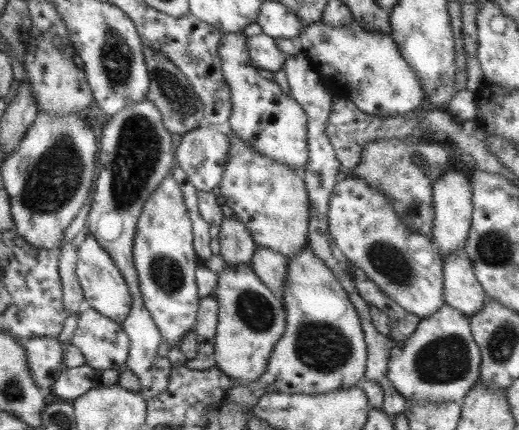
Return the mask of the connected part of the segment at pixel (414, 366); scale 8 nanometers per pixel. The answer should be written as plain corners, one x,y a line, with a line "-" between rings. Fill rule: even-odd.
444,304
436,313
423,317
414,333
396,343
391,349
388,362
387,378
393,383
394,389
401,393
407,400
419,401
456,401
462,402
465,394
470,388
478,382
479,367
481,364
481,353
478,344
473,340
469,318
463,315
461,311

